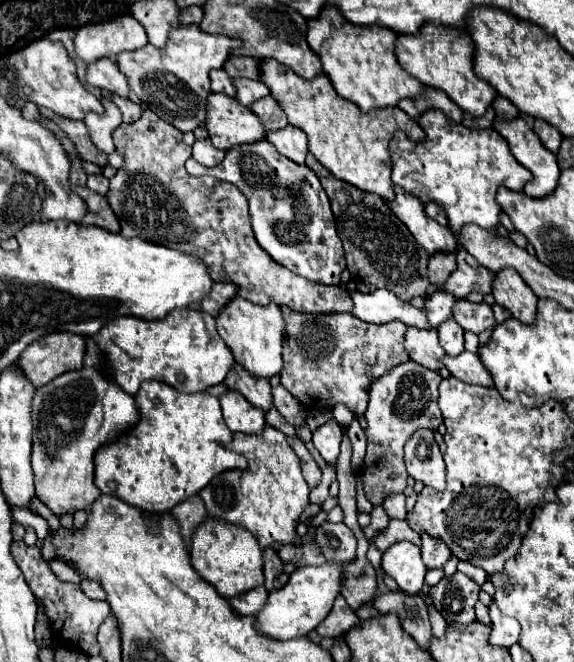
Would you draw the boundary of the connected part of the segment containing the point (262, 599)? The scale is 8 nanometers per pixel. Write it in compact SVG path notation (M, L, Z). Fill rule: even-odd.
M256 587L252 591L246 591L244 595L228 599L228 603L232 611L238 615L254 615L266 603L266 597L268 597L268 591L264 587Z

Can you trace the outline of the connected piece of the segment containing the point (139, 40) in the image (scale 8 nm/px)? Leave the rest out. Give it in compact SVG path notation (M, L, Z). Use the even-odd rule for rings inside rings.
M124 13L106 23L94 23L80 27L74 45L76 55L116 55L122 51L134 51L148 43L144 27L132 19L132 13Z

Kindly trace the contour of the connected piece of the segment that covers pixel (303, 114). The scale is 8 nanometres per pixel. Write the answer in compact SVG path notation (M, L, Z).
M274 59L260 61L260 81L266 83L270 95L280 103L288 123L306 133L310 153L334 177L392 201L394 189L390 181L388 141L398 129L402 129L412 141L422 141L426 135L414 119L408 119L408 115L404 115L398 107L382 107L364 113L352 101L336 95L326 75L300 79L294 71L288 71L288 67L276 63Z

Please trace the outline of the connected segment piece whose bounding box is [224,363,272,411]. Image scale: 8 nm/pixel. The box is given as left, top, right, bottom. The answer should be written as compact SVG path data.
M238 363L230 369L230 373L224 379L224 385L230 389L240 391L252 405L260 409L270 409L272 405L272 393L270 393L270 383L268 379L258 379L252 373L244 371Z

